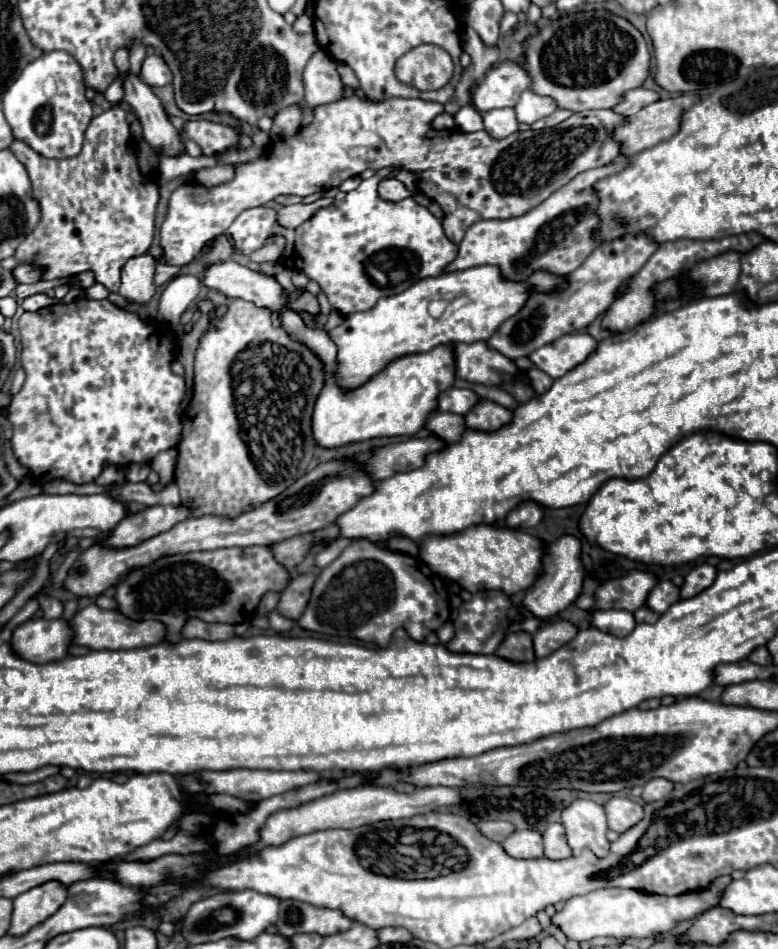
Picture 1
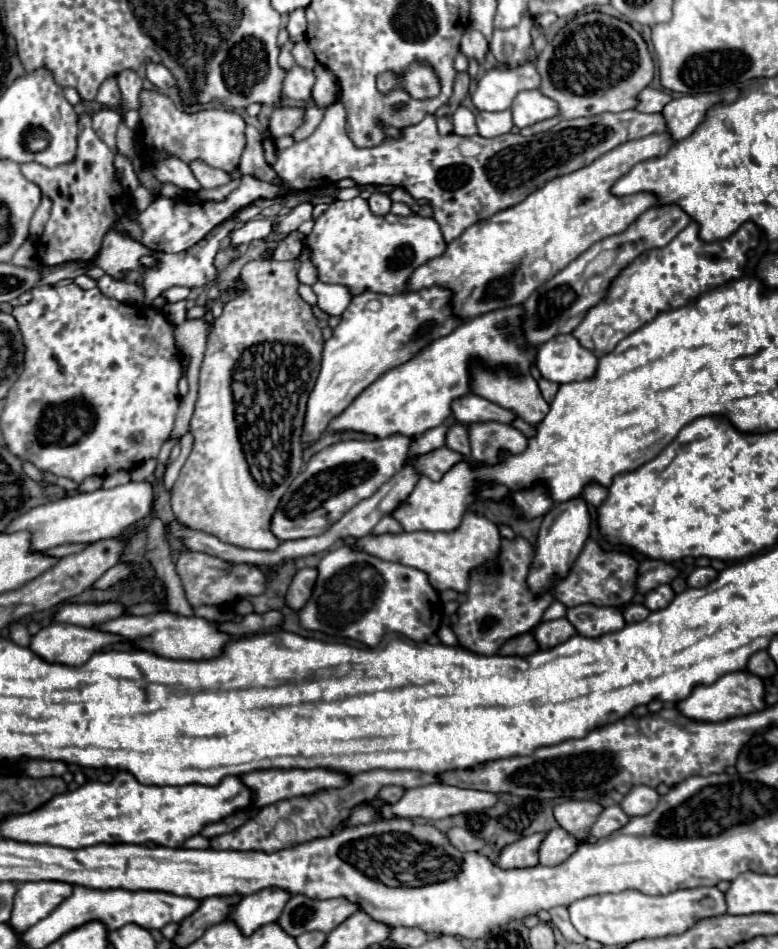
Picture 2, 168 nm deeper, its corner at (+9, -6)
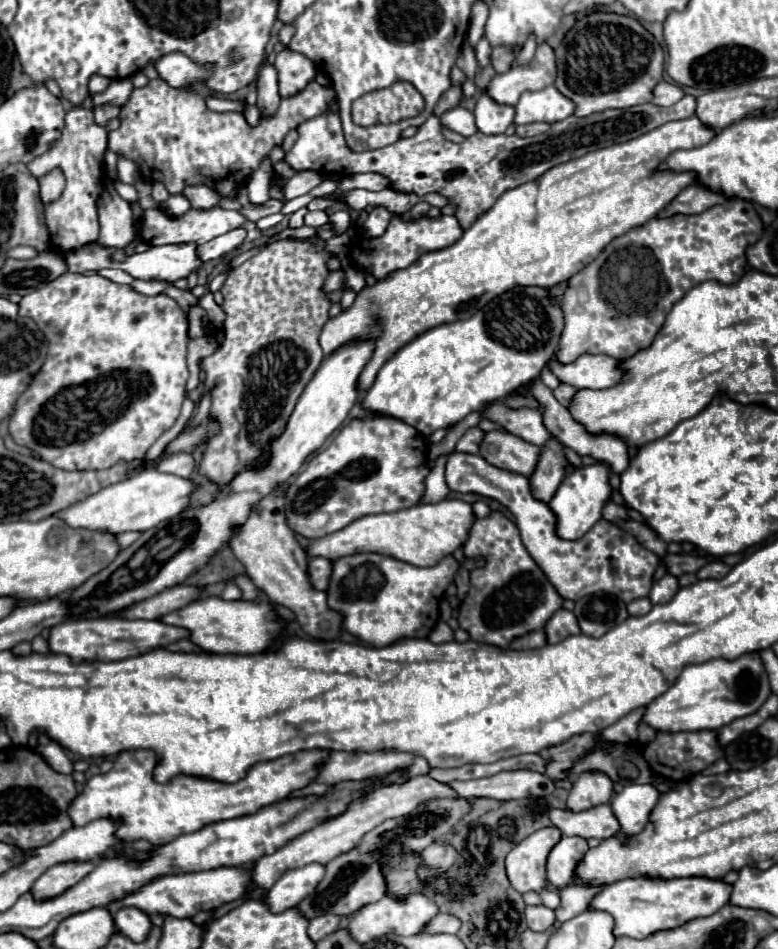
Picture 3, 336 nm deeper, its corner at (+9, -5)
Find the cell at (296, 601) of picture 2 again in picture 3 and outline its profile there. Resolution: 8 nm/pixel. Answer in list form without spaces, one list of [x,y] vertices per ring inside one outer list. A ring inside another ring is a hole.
[[[314,557],[308,563],[308,575],[310,581],[316,589],[326,589],[330,583],[330,575],[332,575],[332,561],[324,559],[324,557]]]

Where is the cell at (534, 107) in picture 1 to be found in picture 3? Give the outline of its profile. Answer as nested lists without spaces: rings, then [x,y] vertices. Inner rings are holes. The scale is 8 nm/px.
[[[554,85],[540,91],[524,91],[516,105],[516,125],[544,121],[556,123],[574,113],[574,103],[566,99]]]

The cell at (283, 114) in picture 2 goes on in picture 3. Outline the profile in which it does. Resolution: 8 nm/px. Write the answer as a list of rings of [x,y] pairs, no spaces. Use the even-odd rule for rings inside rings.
[[[154,79],[146,87],[134,89],[128,101],[120,107],[120,127],[108,133],[108,149],[116,155],[124,155],[126,159],[134,161],[146,181],[162,183],[170,191],[170,195],[182,193],[188,185],[212,183],[205,185],[216,190],[221,197],[232,197],[239,186],[245,184],[244,181],[250,177],[250,173],[258,169],[260,161],[270,153],[270,149],[274,145],[282,145],[282,139],[290,129],[324,111],[338,111],[338,99],[330,85],[324,87],[316,79],[312,79],[302,91],[298,91],[298,95],[282,99],[278,111],[272,117],[262,117],[256,127],[250,127],[242,113],[214,113],[206,107],[204,99],[198,93],[186,87],[170,87],[164,79]]]

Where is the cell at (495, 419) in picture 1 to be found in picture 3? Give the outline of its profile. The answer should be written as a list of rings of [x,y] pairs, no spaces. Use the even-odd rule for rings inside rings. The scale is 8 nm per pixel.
[[[490,431],[480,445],[480,455],[494,467],[530,477],[536,469],[540,447],[510,433]]]

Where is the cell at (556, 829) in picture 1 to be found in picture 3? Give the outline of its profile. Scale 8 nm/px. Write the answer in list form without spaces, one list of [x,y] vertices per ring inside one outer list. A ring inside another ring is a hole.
[[[564,835],[548,855],[548,885],[552,889],[568,887],[574,881],[574,867],[578,867],[578,859],[582,859],[586,851],[586,839]]]

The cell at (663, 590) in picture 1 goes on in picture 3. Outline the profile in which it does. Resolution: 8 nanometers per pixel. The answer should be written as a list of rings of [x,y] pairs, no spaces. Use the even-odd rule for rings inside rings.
[[[666,573],[662,579],[658,579],[658,581],[654,583],[654,587],[652,587],[652,591],[650,591],[650,601],[652,601],[654,605],[656,605],[656,603],[666,603],[666,601],[670,601],[670,599],[676,595],[678,589],[680,589],[678,579],[676,579],[674,575]]]

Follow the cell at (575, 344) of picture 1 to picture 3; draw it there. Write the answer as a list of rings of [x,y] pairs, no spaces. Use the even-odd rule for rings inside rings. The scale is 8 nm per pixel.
[[[582,355],[570,365],[550,361],[552,373],[576,389],[610,389],[624,377],[620,361],[610,355]]]

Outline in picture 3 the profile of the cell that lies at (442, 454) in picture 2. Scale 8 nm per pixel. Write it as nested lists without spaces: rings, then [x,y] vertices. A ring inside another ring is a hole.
[[[452,453],[446,465],[446,483],[452,491],[492,497],[504,507],[508,507],[510,513],[516,517],[516,527],[520,531],[526,551],[540,565],[540,569],[546,573],[550,583],[564,599],[578,601],[584,595],[594,595],[598,591],[618,595],[626,603],[638,597],[648,597],[660,557],[646,549],[632,533],[620,529],[618,525],[610,521],[598,521],[580,539],[558,539],[554,511],[550,511],[548,503],[534,499],[528,477],[498,469],[484,461],[480,455]]]

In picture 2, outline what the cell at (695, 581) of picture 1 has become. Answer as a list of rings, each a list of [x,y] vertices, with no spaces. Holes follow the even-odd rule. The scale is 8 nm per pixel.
[[[696,568],[690,576],[688,576],[688,580],[686,580],[686,584],[690,586],[690,588],[700,588],[700,586],[706,586],[710,580],[714,580],[714,576],[718,576],[718,572],[714,570],[714,568]]]

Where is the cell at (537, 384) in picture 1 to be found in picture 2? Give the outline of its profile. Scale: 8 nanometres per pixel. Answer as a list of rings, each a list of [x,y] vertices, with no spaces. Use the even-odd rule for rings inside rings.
[[[540,378],[540,380],[538,380],[538,388],[540,388],[540,392],[542,392],[544,400],[546,400],[546,402],[550,402],[550,400],[554,398],[556,390],[558,390],[558,384],[554,384],[554,382],[550,382],[550,380]]]

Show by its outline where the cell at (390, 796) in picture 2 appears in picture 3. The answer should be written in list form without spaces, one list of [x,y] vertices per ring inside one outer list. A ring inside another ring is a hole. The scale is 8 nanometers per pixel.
[[[420,775],[420,777],[414,777],[414,779],[406,781],[406,783],[402,783],[402,785],[380,787],[372,795],[354,801],[350,805],[350,809],[346,813],[342,813],[340,817],[330,819],[330,821],[314,827],[312,831],[308,831],[308,833],[300,835],[298,839],[290,841],[288,845],[284,845],[276,853],[264,855],[262,859],[258,859],[254,863],[254,875],[252,875],[256,885],[248,891],[250,899],[260,899],[262,893],[266,889],[270,889],[280,879],[280,875],[284,871],[300,869],[300,867],[304,867],[308,863],[322,863],[322,865],[326,865],[334,857],[338,857],[338,855],[348,853],[350,849],[354,849],[360,843],[360,839],[370,829],[374,829],[376,825],[380,825],[382,821],[392,819],[392,817],[406,817],[406,815],[410,815],[410,811],[416,809],[416,805],[420,805],[422,801],[434,799],[434,797],[454,797],[454,789],[448,783],[440,783],[440,781],[432,779],[430,775]]]

